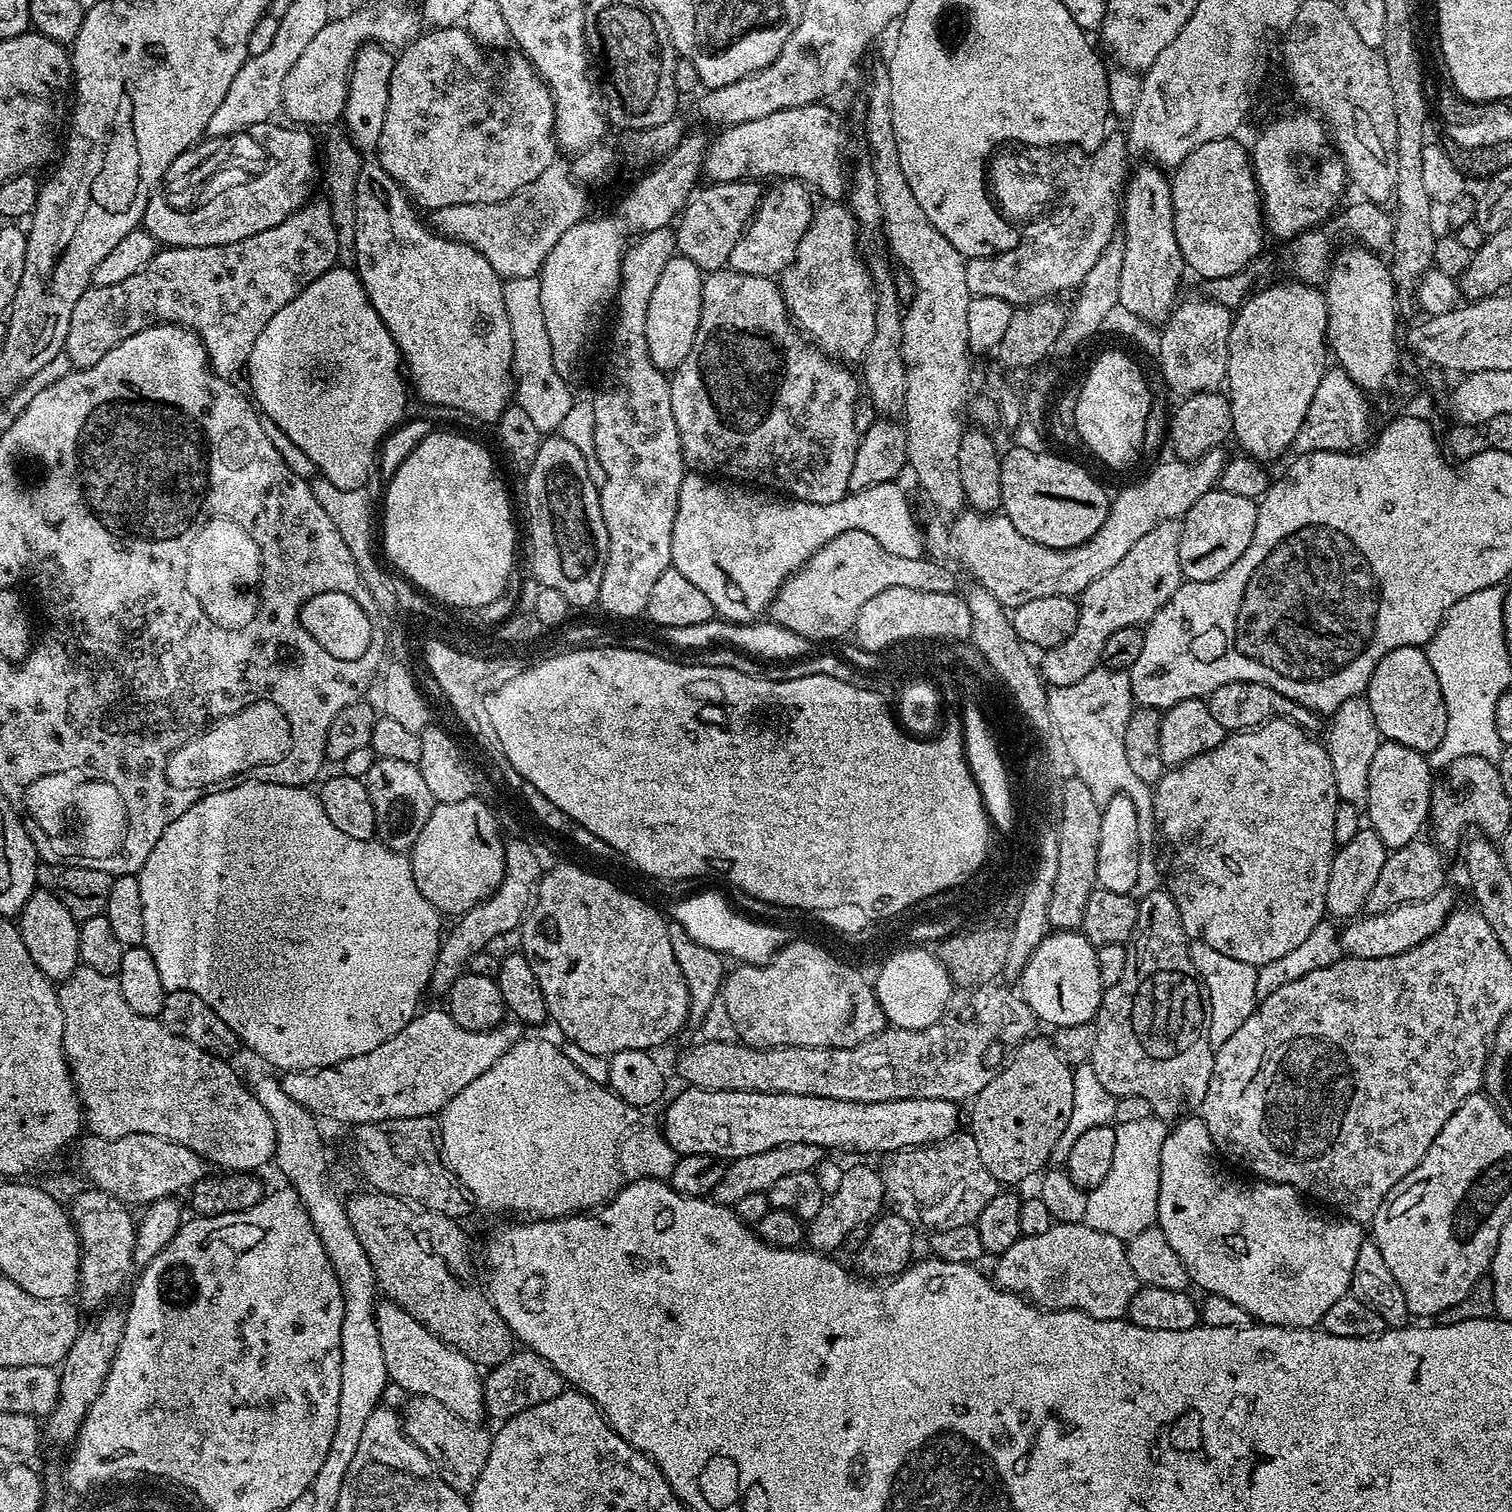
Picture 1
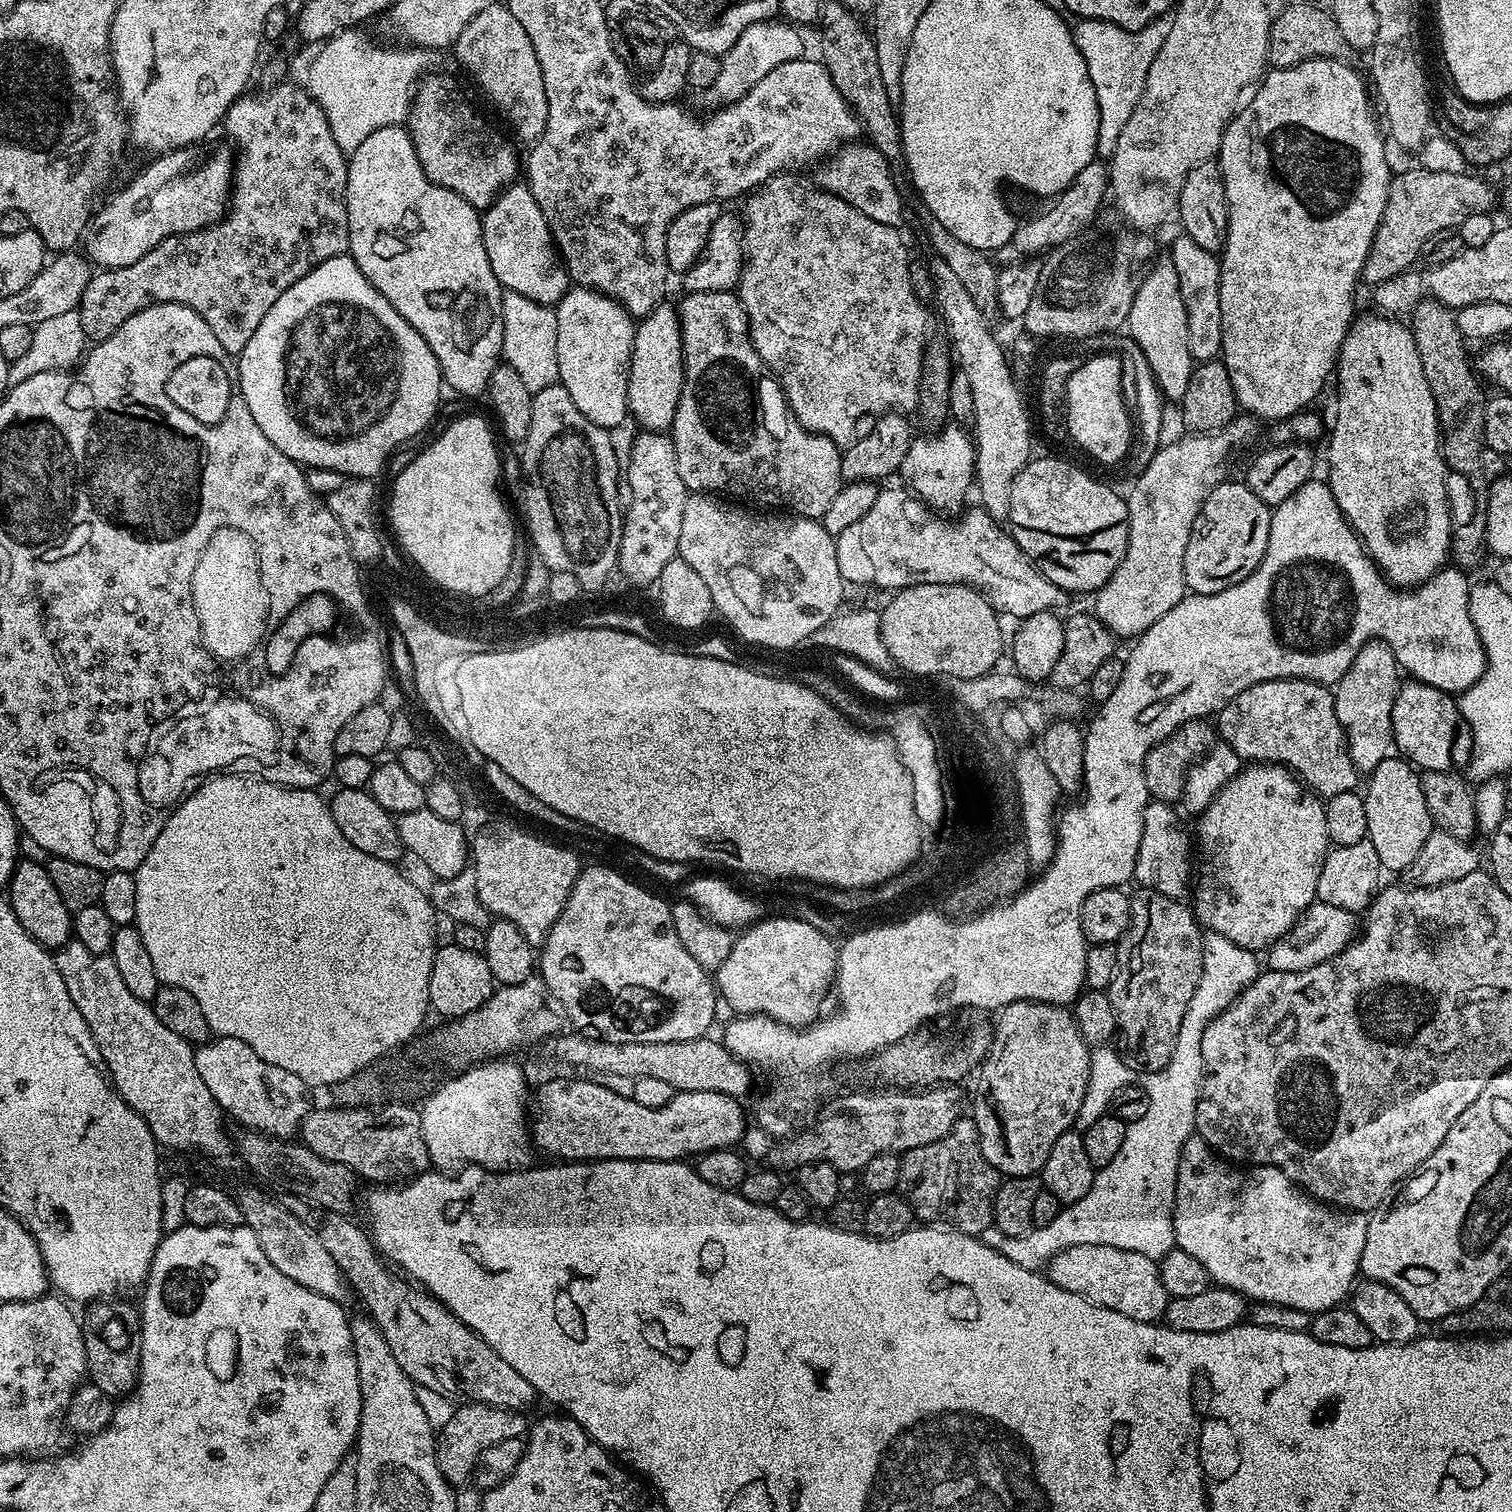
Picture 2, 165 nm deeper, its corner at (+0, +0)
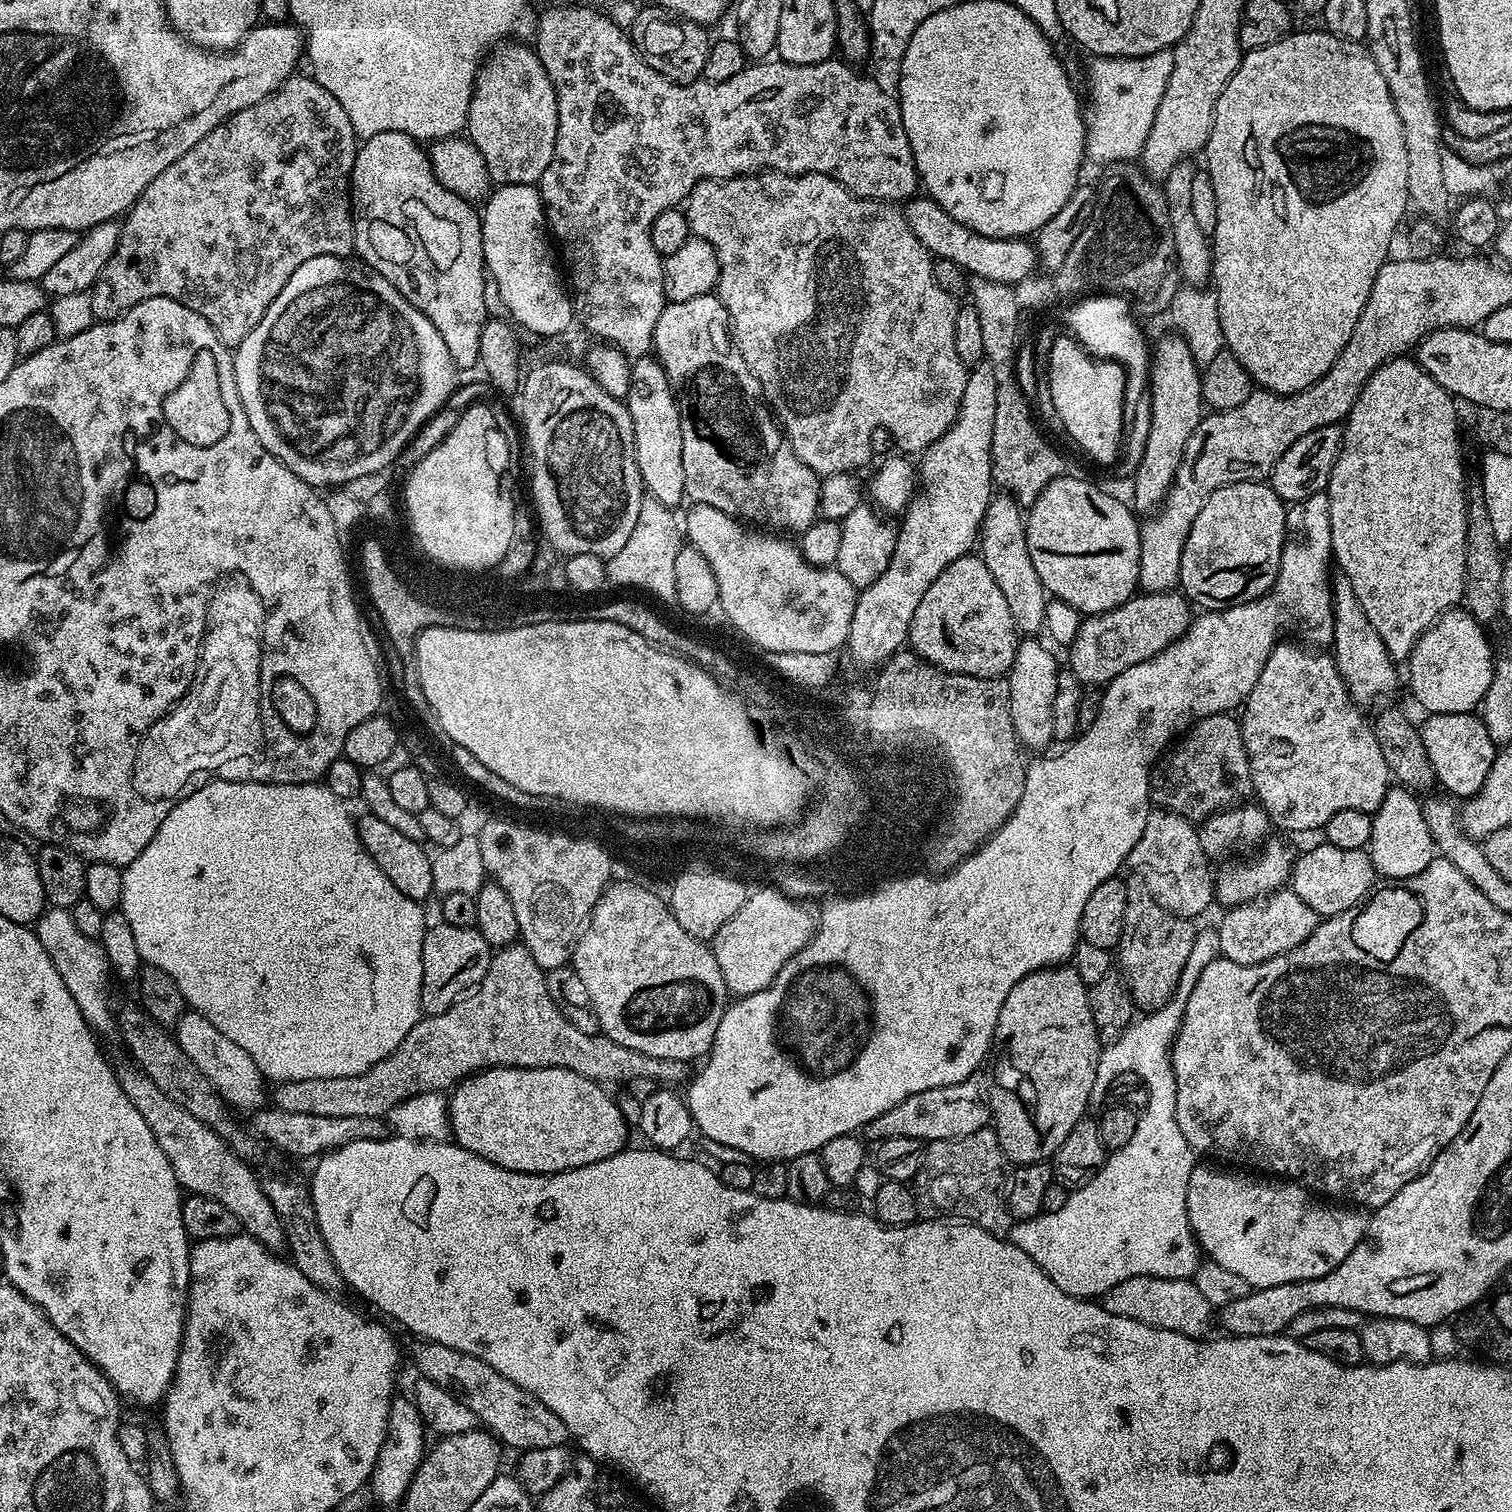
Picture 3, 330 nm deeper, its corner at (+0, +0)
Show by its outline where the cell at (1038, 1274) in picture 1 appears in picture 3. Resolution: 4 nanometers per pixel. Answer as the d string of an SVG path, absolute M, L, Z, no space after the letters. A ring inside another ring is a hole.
M1153 1276L1126 1278L1126 1282L1118 1282L1118 1286L1104 1293L1102 1303L1110 1314L1134 1318L1134 1322L1142 1322L1146 1326L1174 1330L1178 1334L1197 1338L1207 1337L1208 1327L1214 1324L1212 1304L1206 1302L1206 1298L1202 1298L1198 1286L1191 1279L1171 1280Z

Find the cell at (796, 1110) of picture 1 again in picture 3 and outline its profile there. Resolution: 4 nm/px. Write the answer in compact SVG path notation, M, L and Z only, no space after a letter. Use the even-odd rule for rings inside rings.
M488 1068L485 1072L476 1072L473 1076L467 1076L451 1089L447 1097L450 1136L461 1148L470 1150L511 1172L533 1172L543 1176L552 1176L555 1172L574 1170L578 1166L586 1166L590 1162L602 1162L602 1158L610 1158L614 1154L623 1152L629 1143L628 1124L624 1121L624 1112L604 1092L607 1091L596 1081L582 1074L574 1074L565 1068Z

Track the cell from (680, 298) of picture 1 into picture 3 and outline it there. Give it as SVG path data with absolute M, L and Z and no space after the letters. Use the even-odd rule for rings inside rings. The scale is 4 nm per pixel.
M651 355L631 361L632 381L626 403L634 426L634 446L640 477L647 495L669 506L685 499L682 470L682 422L680 402L664 367Z

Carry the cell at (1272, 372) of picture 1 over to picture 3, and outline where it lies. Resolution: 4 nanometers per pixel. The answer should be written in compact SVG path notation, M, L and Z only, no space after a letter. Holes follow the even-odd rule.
M1296 30L1278 42L1253 48L1241 55L1236 73L1228 79L1228 85L1214 106L1212 129L1206 145L1206 170L1210 174L1210 182L1214 182L1214 198L1218 202L1218 222L1216 229L1210 233L1211 283L1218 302L1224 343L1227 351L1242 362L1253 385L1265 392L1277 392L1280 396L1306 390L1323 378L1330 366L1334 366L1334 358L1338 358L1342 346L1346 346L1346 342L1350 342L1350 334L1354 334L1354 326L1366 306L1366 298L1370 298L1374 278L1378 278L1378 270L1382 270L1389 259L1388 247L1392 244L1392 235L1404 211L1410 208L1406 190L1406 134L1402 134L1402 118L1398 118L1398 110L1394 110L1394 102L1390 98L1386 78L1382 78L1382 70L1378 70L1378 62L1374 62L1363 43L1343 40L1326 30L1319 31Z

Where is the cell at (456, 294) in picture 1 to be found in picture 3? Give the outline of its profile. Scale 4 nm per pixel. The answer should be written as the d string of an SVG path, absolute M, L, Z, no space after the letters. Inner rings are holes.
M383 132L367 137L357 147L354 166L352 167L352 179L350 181L350 199L352 201L352 210L354 213L354 252L357 257L368 267L373 268L382 278L386 278L399 292L414 305L419 312L424 312L430 322L442 334L442 342L446 342L446 350L450 350L450 358L456 363L457 369L476 368L480 351L478 350L478 338L482 336L482 326L484 321L489 319L485 299L483 298L483 278L486 273L484 267L484 247L482 246L482 230L480 229L481 213L476 212L469 201L462 199L458 194L446 190L442 182L432 173L432 161L429 153L424 152L421 145L413 136L407 136L401 132Z

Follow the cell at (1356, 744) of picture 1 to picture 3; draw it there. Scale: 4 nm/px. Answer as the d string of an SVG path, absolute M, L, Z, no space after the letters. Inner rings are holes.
M1335 571L1330 578L1332 590L1332 609L1335 612L1334 622L1334 659L1342 674L1348 694L1354 703L1367 706L1383 696L1388 696L1396 688L1397 661L1388 655L1382 638L1378 638L1378 630L1370 624L1350 578L1344 572Z

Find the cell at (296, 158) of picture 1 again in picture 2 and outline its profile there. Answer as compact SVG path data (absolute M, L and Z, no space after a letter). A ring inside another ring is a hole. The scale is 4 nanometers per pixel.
M228 150L212 160L194 178L176 176L176 152L157 155L104 209L93 215L86 229L86 255L97 269L134 266L142 254L150 254L166 238L197 232L219 224L230 207L234 156Z

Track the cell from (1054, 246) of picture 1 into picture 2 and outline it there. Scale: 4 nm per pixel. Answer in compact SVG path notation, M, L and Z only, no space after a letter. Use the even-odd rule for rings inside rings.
M1100 158L1091 160L1086 166L1086 170L1082 170L1082 174L1078 174L1078 178L1074 178L1070 187L1056 197L1051 207L1021 224L1018 231L1010 238L1010 242L1006 242L998 249L998 256L1001 256L1004 262L1020 262L1025 258L1035 257L1032 256L1035 252L1043 253L1055 245L1066 242L1071 236L1077 236L1096 219L1098 213L1105 207L1104 196L1106 200L1109 192L1109 165Z

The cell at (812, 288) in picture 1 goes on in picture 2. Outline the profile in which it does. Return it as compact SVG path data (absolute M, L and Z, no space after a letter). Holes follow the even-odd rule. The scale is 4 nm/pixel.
M792 174L773 176L743 201L745 204L744 216L742 215L744 229L742 252L746 259L738 285L740 305L748 315L748 337L752 339L754 350L758 350L764 367L780 381L784 397L788 399L788 406L796 421L807 432L816 432L819 436L825 436L844 446L853 439L854 422L858 422L858 418L893 410L901 414L912 414L915 408L917 411L921 407L926 353L930 348L928 331L932 328L932 320L924 309L927 308L925 301L920 300L918 294L914 294L914 286L910 284L910 257L908 248L900 237L901 233L890 226L882 226L882 222L874 222L874 218L866 218L862 210L854 210L850 202L824 191L815 183L807 184L796 176L788 175Z

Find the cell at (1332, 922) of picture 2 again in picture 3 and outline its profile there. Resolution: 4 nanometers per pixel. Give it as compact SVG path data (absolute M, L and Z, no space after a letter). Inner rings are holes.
M1288 886L1247 904L1229 907L1225 912L1228 913L1218 923L1220 956L1239 964L1266 962L1270 958L1278 958L1278 954L1286 954L1286 950L1294 950L1294 946L1306 942L1306 938L1314 934L1322 919Z

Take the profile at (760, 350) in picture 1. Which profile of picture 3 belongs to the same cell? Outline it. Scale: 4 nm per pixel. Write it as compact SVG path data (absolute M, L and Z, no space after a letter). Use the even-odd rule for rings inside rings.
M715 294L689 298L687 302L665 303L662 314L658 318L658 326L654 326L652 335L652 347L655 359L664 367L668 380L672 383L672 390L676 393L680 402L680 421L682 422L682 470L684 471L684 494L692 504L705 504L714 506L714 510L722 510L722 514L732 516L738 521L747 522L752 526L769 524L772 528L785 528L788 532L799 534L805 532L812 524L815 524L820 511L820 481L821 477L814 470L803 464L793 453L788 441L784 439L783 431L776 423L769 407L760 395L760 384L750 374L746 362L738 355L732 334L728 312L722 306L720 297Z

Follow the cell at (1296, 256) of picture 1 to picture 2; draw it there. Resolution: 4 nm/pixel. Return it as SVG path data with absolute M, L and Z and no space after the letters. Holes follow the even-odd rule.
M1419 166L1397 171L1390 182L1390 194L1386 210L1380 219L1374 242L1364 263L1363 283L1375 286L1409 271L1417 259L1421 259L1426 238L1438 230L1459 229L1466 218L1483 212L1491 213L1498 200L1498 192L1480 176L1471 176L1471 171L1462 174L1438 174Z

